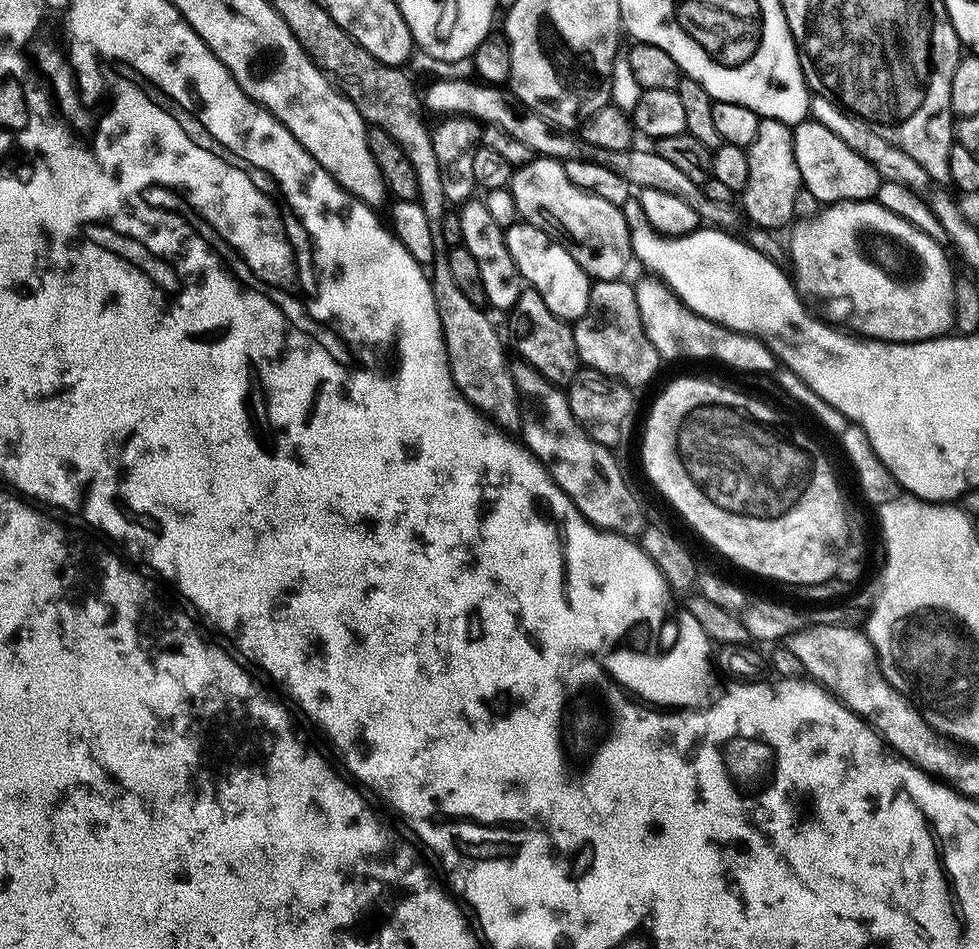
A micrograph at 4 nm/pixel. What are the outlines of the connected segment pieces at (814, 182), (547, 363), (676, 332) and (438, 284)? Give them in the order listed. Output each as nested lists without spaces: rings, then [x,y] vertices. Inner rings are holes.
[[[809,118],[795,125],[792,141],[800,183],[821,205],[836,204],[839,200],[870,200],[880,189],[882,179],[878,170],[816,119]]]
[[[531,286],[521,287],[520,297],[510,310],[512,328],[516,331],[516,346],[525,356],[527,363],[539,369],[548,380],[557,386],[564,386],[581,367],[580,355],[576,352],[576,343],[572,333],[573,325],[558,318],[542,298],[540,291]]]
[[[644,276],[635,281],[638,314],[642,318],[642,326],[646,330],[646,338],[658,350],[665,361],[668,360],[721,360],[740,372],[768,372],[774,363],[771,348],[755,336],[747,336],[745,332],[736,332],[732,328],[724,328],[712,320],[700,316],[694,309],[683,303],[680,296],[669,287],[663,279]]]
[[[437,255],[431,268],[432,292],[436,296],[444,341],[448,346],[448,357],[452,365],[452,379],[455,380],[457,388],[477,408],[491,414],[503,425],[519,425],[522,420],[522,408],[518,403],[516,384],[512,381],[510,367],[508,368],[504,358],[500,336],[496,333],[495,326],[488,321],[483,307],[472,304],[470,298],[466,298],[466,294],[458,290],[458,282],[454,282],[454,274],[450,274],[447,255]]]

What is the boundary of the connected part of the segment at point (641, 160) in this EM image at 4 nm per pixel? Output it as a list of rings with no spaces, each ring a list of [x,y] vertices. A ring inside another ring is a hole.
[[[486,86],[484,88],[482,92],[476,92],[470,98],[470,102],[477,112],[475,112],[477,119],[488,126],[502,124],[510,131],[507,133],[510,133],[513,139],[524,143],[526,147],[530,147],[537,157],[551,158],[561,162],[565,160],[581,160],[582,162],[594,162],[598,166],[606,166],[606,170],[614,170],[614,174],[618,174],[618,178],[627,180],[633,189],[649,188],[650,190],[662,190],[666,194],[674,194],[678,198],[682,198],[693,208],[697,217],[705,225],[715,226],[720,230],[729,227],[727,225],[728,215],[734,210],[733,205],[723,204],[722,202],[710,202],[710,198],[704,196],[704,189],[701,185],[690,182],[690,178],[686,178],[686,174],[681,174],[671,162],[666,162],[666,158],[659,156],[656,151],[636,152],[637,150],[632,150],[623,152],[622,150],[608,150],[594,142],[590,142],[575,131],[561,130],[553,126],[550,121],[544,120],[541,116],[535,114],[519,116],[518,113],[511,112],[508,109],[507,102],[496,93],[499,91],[495,87]]]

